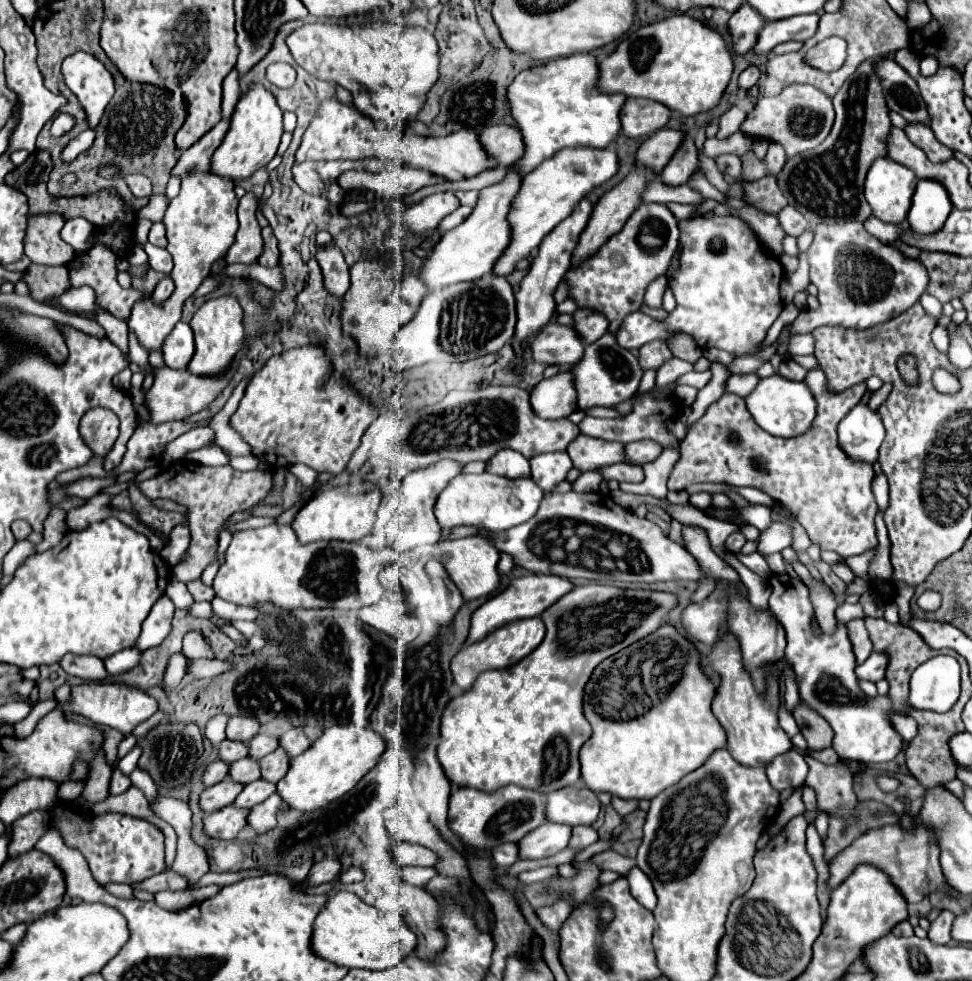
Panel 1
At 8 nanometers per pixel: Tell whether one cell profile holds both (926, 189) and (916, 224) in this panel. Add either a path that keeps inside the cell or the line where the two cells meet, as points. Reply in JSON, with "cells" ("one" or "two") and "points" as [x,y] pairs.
{"cells":"one","points":[[922,208]]}

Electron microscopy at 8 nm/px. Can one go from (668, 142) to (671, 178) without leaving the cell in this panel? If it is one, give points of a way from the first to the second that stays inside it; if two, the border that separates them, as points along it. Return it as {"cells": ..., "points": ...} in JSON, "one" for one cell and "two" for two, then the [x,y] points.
{"cells":"two","points":[[660,173],[671,161],[675,152],[681,147],[687,134]]}

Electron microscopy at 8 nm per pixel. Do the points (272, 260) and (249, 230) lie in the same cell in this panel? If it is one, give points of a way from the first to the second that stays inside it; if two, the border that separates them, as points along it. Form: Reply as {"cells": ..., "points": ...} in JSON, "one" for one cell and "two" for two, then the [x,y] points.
{"cells":"two","points":[[258,264],[258,260],[264,251],[264,240],[261,234],[262,228]]}

